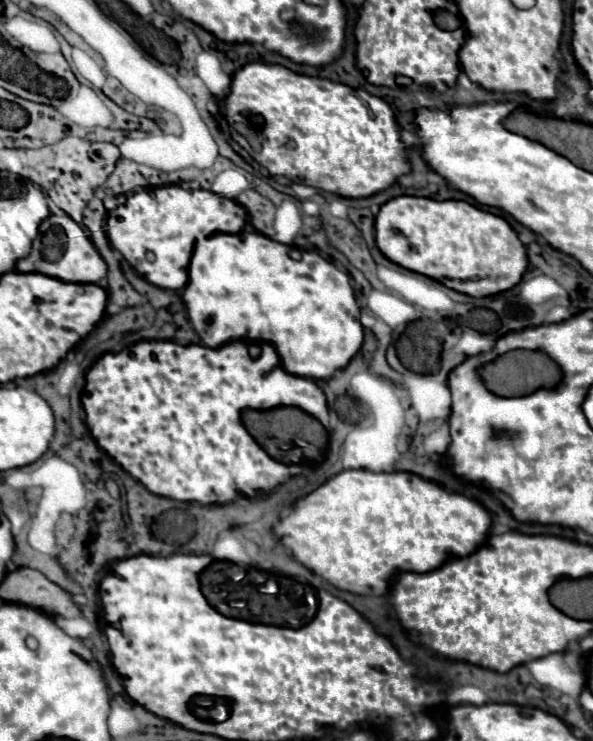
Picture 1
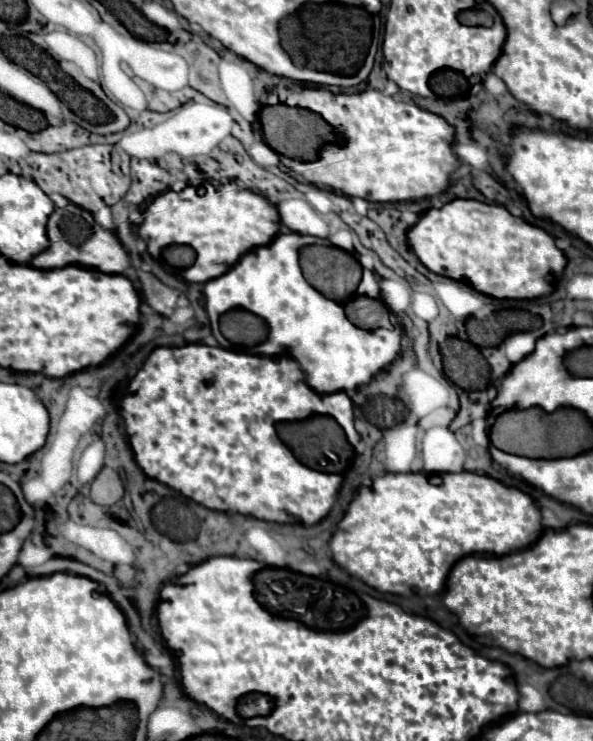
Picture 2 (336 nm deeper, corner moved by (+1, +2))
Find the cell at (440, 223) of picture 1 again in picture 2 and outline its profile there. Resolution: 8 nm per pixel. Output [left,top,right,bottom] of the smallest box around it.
[407,199,565,299]

